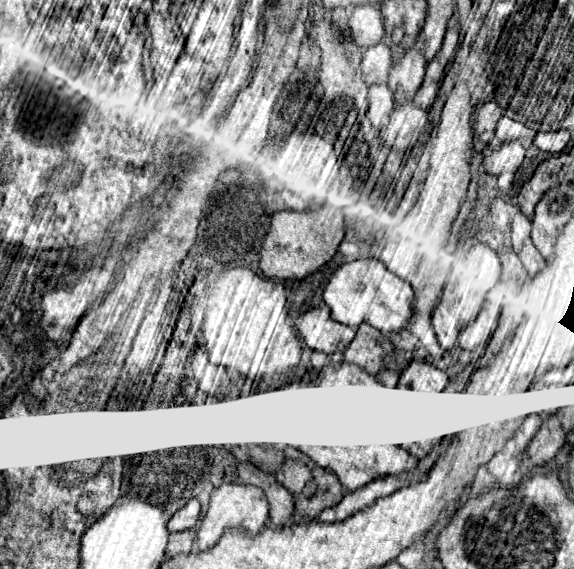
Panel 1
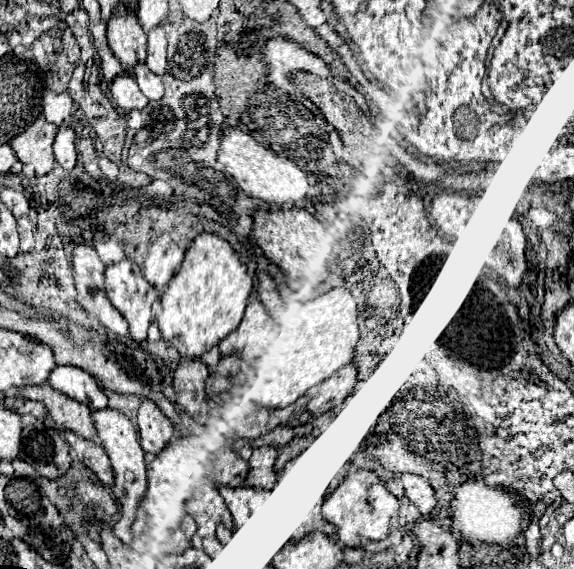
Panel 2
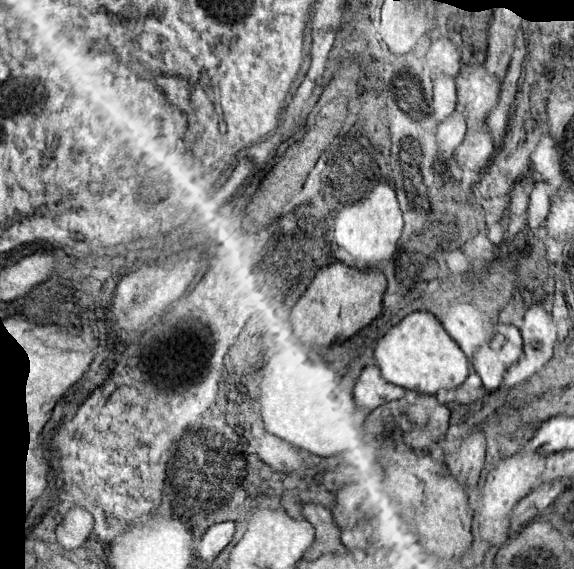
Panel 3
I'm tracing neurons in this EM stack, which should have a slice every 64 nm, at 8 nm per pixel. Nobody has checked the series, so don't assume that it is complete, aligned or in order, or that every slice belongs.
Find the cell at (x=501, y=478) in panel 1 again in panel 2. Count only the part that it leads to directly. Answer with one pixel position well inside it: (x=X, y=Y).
(x=119, y=442)

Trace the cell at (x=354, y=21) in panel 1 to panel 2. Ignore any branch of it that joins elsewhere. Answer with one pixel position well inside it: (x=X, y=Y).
(x=151, y=7)

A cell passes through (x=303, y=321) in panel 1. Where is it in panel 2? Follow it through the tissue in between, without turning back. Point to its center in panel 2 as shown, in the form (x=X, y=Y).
(x=251, y=335)

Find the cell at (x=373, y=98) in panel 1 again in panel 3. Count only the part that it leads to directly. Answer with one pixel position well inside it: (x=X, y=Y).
(x=450, y=133)

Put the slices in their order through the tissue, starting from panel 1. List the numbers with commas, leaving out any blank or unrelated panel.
1, 3, 2

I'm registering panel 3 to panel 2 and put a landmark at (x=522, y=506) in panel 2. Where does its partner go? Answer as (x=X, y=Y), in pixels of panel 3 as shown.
(x=124, y=552)

